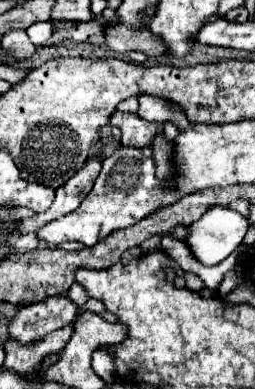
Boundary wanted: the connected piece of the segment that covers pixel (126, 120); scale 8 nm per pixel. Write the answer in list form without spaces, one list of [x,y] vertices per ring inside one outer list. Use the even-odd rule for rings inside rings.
[[[114,112],[112,114],[110,126],[118,126],[120,128],[120,132],[122,132],[122,144],[136,146],[136,148],[144,148],[144,146],[152,144],[152,136],[154,136],[156,128],[162,128],[162,126],[158,126],[158,122],[148,122],[148,120],[140,118],[138,114],[122,114],[122,112]]]

